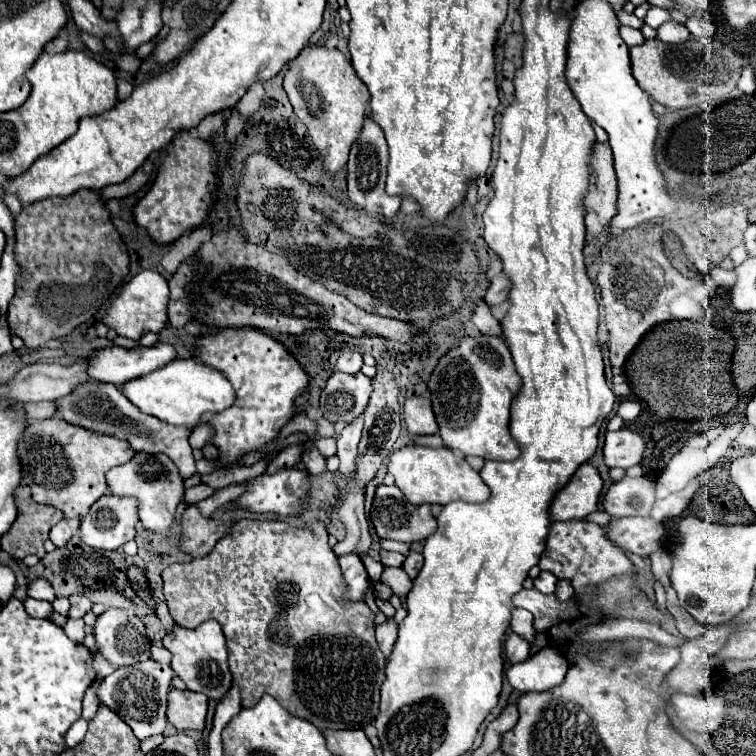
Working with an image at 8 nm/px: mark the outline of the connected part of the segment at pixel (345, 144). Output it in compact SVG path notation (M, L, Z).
M306 46L300 56L290 62L290 70L284 76L284 90L294 114L306 124L308 134L320 152L324 172L334 176L344 170L350 148L362 132L370 100L368 88L364 88L364 82L352 72L350 60L346 60L340 50Z

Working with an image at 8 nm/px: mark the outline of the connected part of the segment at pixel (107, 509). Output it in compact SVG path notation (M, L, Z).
M102 496L92 508L90 512L82 518L80 524L80 538L84 540L84 544L92 546L92 548L102 548L102 550L118 550L120 546L124 546L128 540L134 540L134 526L138 522L138 500L134 500L132 496Z

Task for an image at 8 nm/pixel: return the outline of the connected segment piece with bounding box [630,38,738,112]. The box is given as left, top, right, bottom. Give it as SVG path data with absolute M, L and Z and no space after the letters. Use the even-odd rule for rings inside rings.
M658 38L654 40L646 40L642 46L634 46L630 48L630 60L632 60L632 72L634 78L638 80L640 88L644 88L652 100L660 102L662 106L670 108L670 110L682 110L690 107L700 108L700 112L710 112L710 110L726 103L731 99L731 93L736 88L736 78L730 82L692 82L692 80L684 80L676 74L672 74L670 66L664 62L666 50L672 44L660 42Z

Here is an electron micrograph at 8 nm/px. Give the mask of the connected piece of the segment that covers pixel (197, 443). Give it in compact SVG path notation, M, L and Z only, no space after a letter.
M208 424L197 426L192 430L189 442L193 449L200 449L203 446L210 444L210 440L214 435L214 431Z

